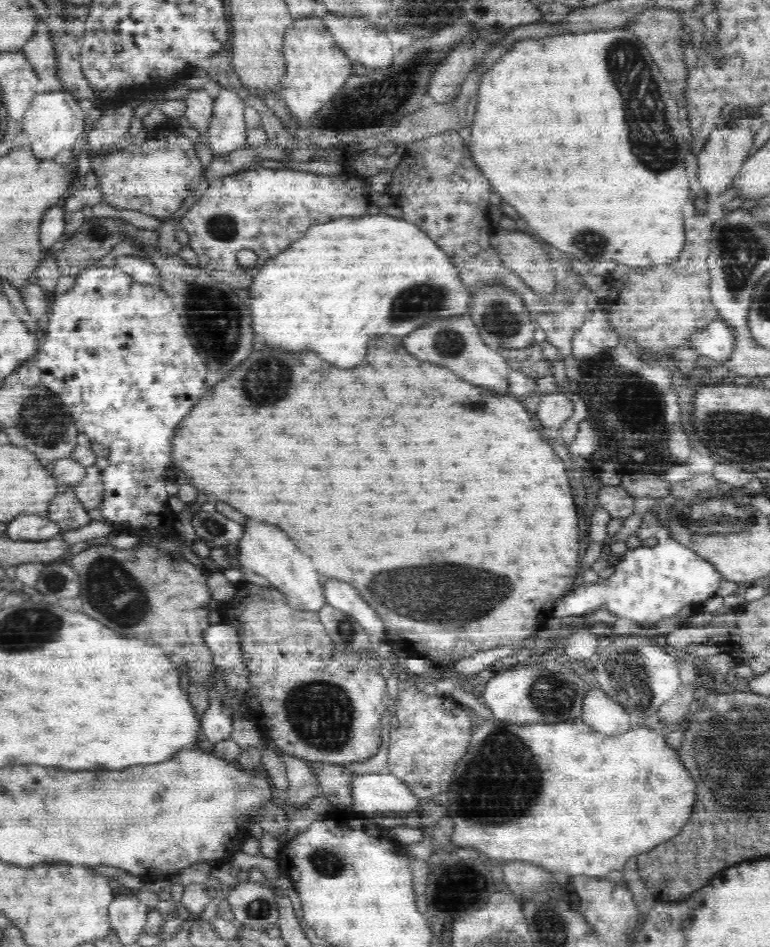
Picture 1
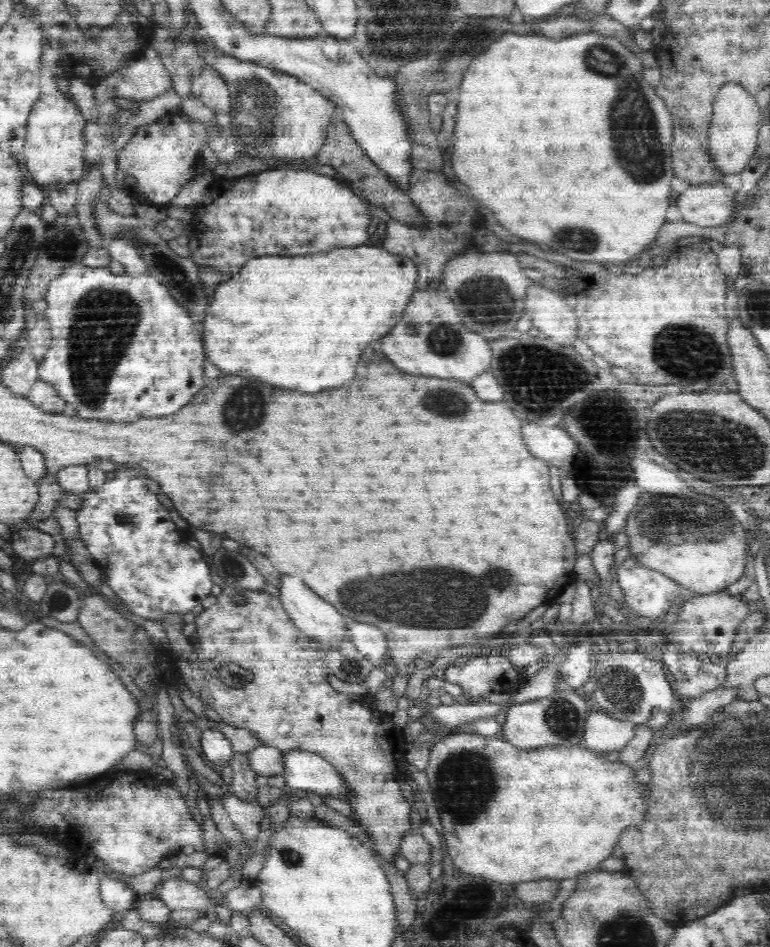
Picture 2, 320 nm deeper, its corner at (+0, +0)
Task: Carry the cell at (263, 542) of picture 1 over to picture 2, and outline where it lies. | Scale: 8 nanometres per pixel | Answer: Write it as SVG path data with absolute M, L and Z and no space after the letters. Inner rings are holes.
M282 576L279 590L279 599L285 614L304 634L321 642L323 646L340 646L342 640L348 637L346 617L341 615L335 606L330 606L326 600L310 592L300 576Z

